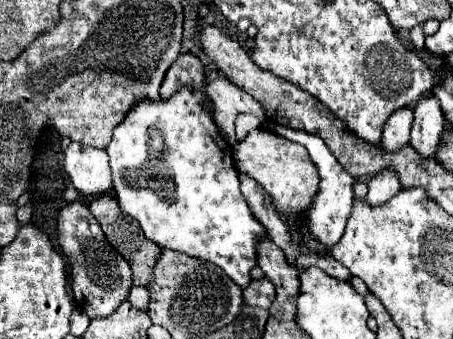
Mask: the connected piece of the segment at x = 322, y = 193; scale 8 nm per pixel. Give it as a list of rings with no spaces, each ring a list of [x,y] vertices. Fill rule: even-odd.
[[[275,124],[273,126],[273,132],[281,134],[283,138],[291,140],[291,142],[297,142],[301,146],[307,148],[311,160],[315,162],[317,170],[319,170],[319,176],[321,176],[321,182],[319,182],[319,192],[311,204],[311,208],[307,210],[307,226],[311,230],[311,234],[323,242],[327,246],[327,250],[331,250],[333,244],[337,244],[343,236],[343,230],[345,230],[345,224],[347,224],[347,218],[351,216],[351,208],[353,208],[353,182],[355,178],[345,172],[341,168],[341,164],[337,162],[333,152],[327,148],[327,144],[323,140],[319,140],[319,136],[311,136],[309,132],[303,132],[303,130],[293,130],[293,128],[285,128],[285,126],[279,126]]]

